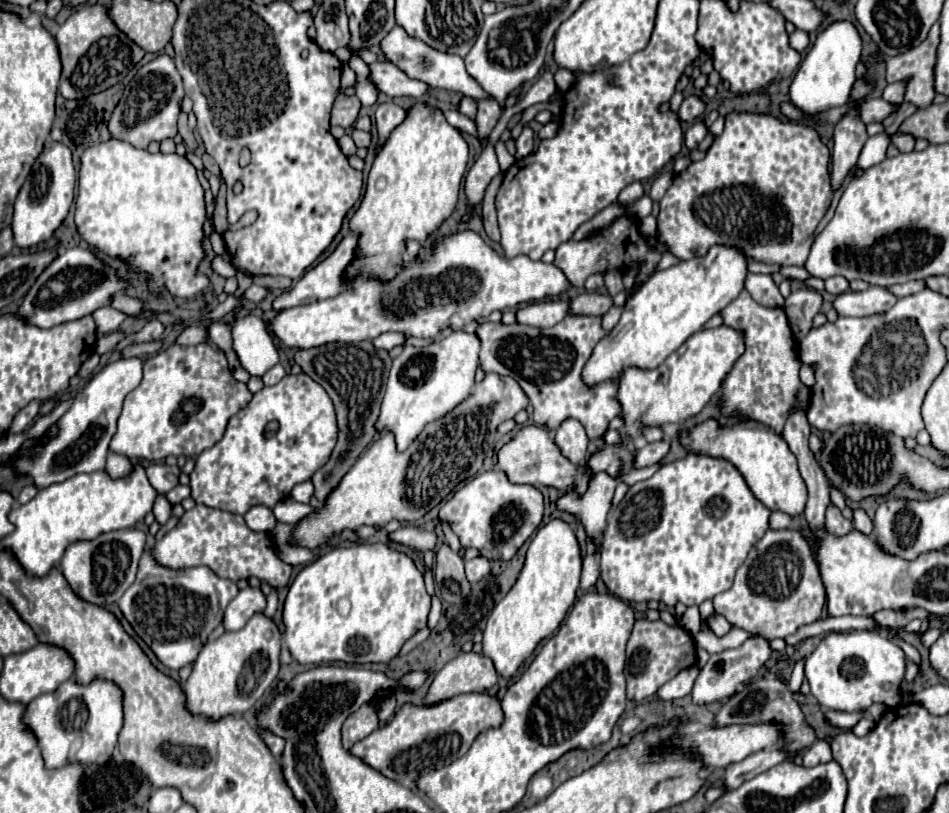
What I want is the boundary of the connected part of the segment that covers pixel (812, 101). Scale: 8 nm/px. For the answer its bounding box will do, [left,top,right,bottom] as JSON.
[790,20,862,114]

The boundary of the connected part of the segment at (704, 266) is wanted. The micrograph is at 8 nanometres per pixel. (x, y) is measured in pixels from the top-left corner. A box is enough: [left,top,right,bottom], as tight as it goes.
[584,244,748,384]

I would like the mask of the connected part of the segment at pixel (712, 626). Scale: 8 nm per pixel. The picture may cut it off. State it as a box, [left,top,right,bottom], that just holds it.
[706,614,730,636]

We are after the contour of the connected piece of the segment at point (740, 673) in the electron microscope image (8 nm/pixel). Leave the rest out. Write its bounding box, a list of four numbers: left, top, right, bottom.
[692,634,772,704]

